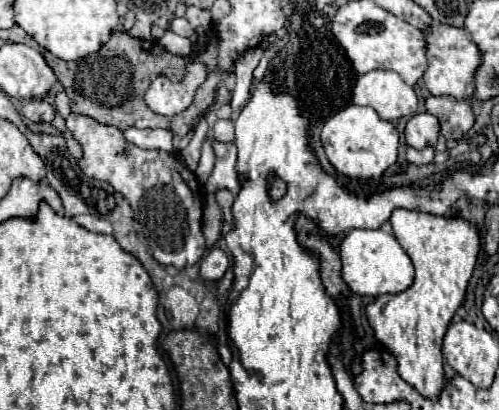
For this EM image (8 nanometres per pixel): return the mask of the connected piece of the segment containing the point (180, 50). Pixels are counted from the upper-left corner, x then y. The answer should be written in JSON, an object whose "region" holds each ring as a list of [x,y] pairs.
{"region":[[[166,30],[162,38],[158,38],[158,44],[170,52],[170,54],[176,54],[176,56],[188,56],[192,52],[192,46],[190,46],[190,40],[188,38],[182,38],[178,34],[174,34],[172,30]]]}

